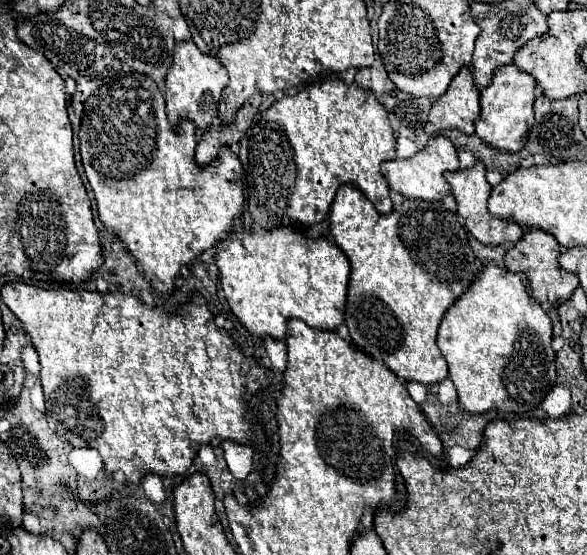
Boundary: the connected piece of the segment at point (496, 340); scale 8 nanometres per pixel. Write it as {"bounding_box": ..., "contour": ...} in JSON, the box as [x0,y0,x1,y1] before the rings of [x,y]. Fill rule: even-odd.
{"bounding_box":[437,260,557,414],"contour":[[[487,260],[475,282],[471,282],[469,290],[465,290],[465,294],[453,302],[443,316],[437,332],[437,346],[449,364],[449,376],[457,388],[459,402],[467,412],[479,414],[499,408],[499,404],[511,402],[531,402],[531,410],[535,410],[553,388],[553,382],[557,382],[551,336],[551,320],[539,302],[529,294],[529,282],[525,280],[525,274],[513,274]]]}

